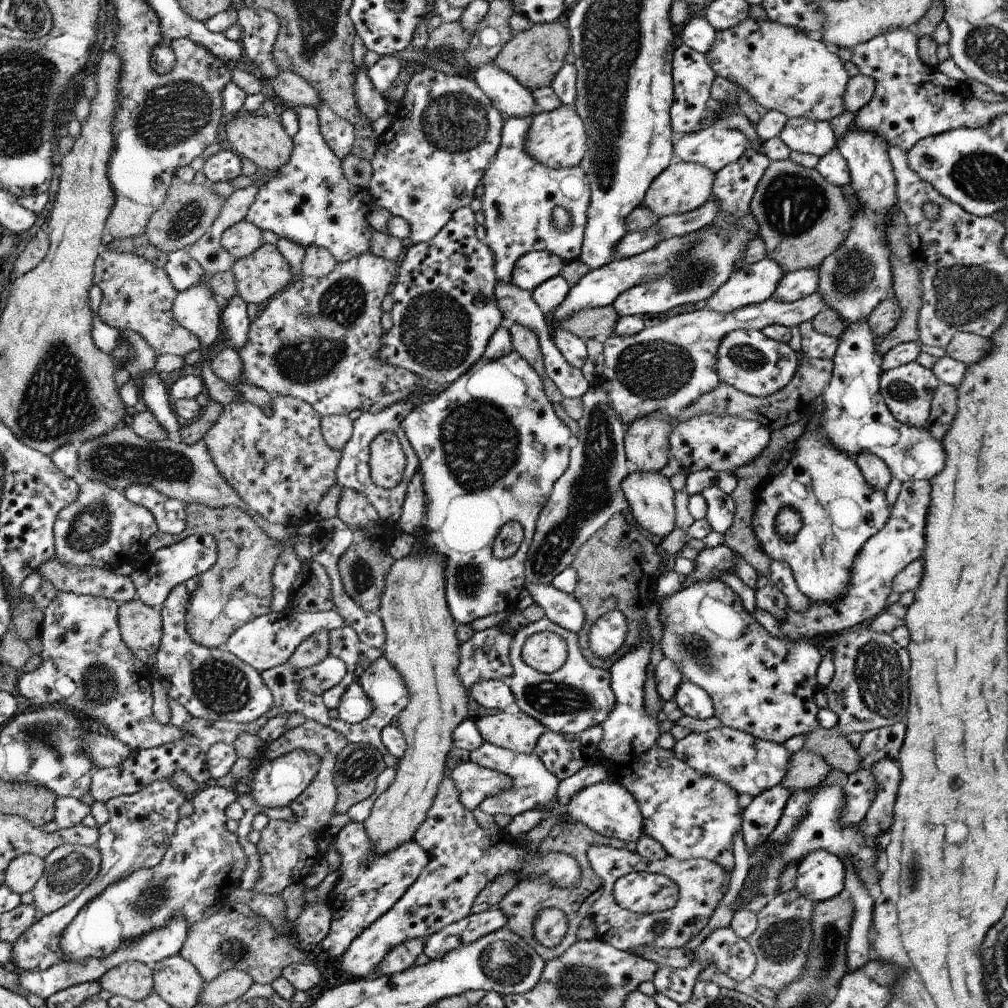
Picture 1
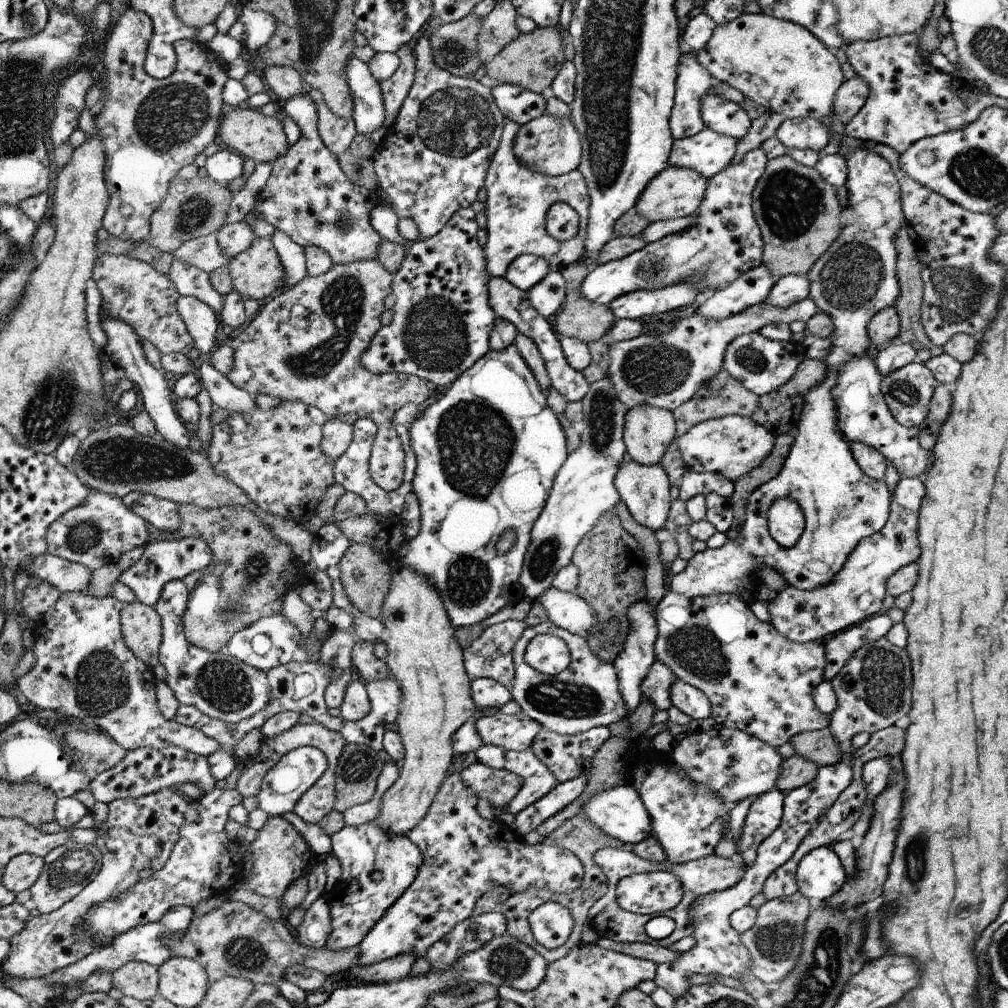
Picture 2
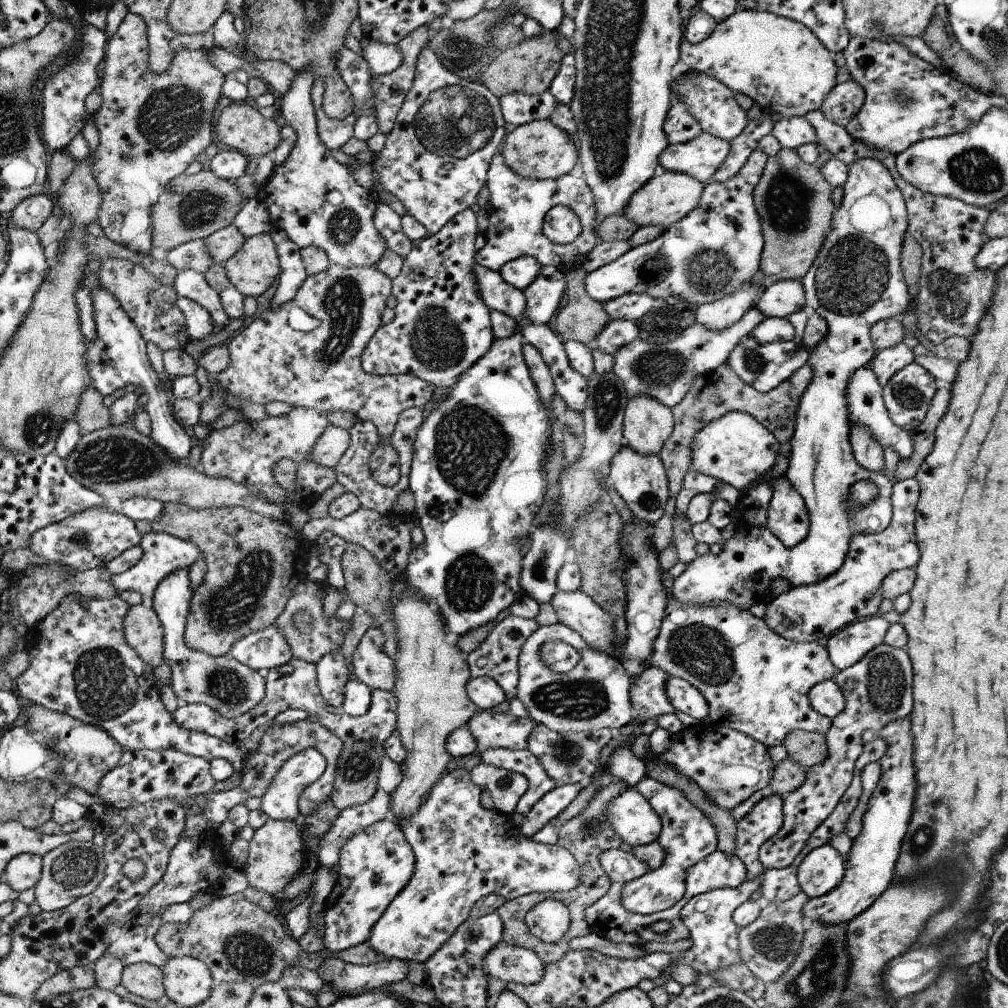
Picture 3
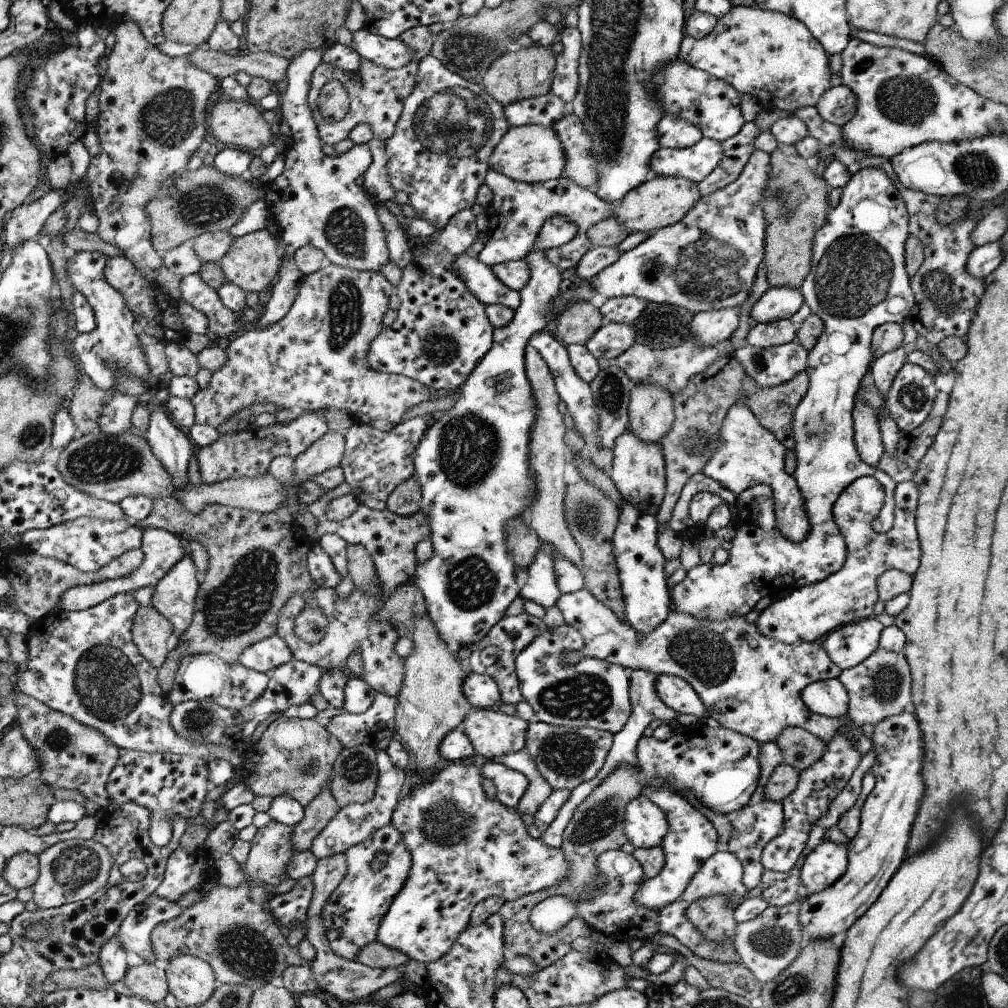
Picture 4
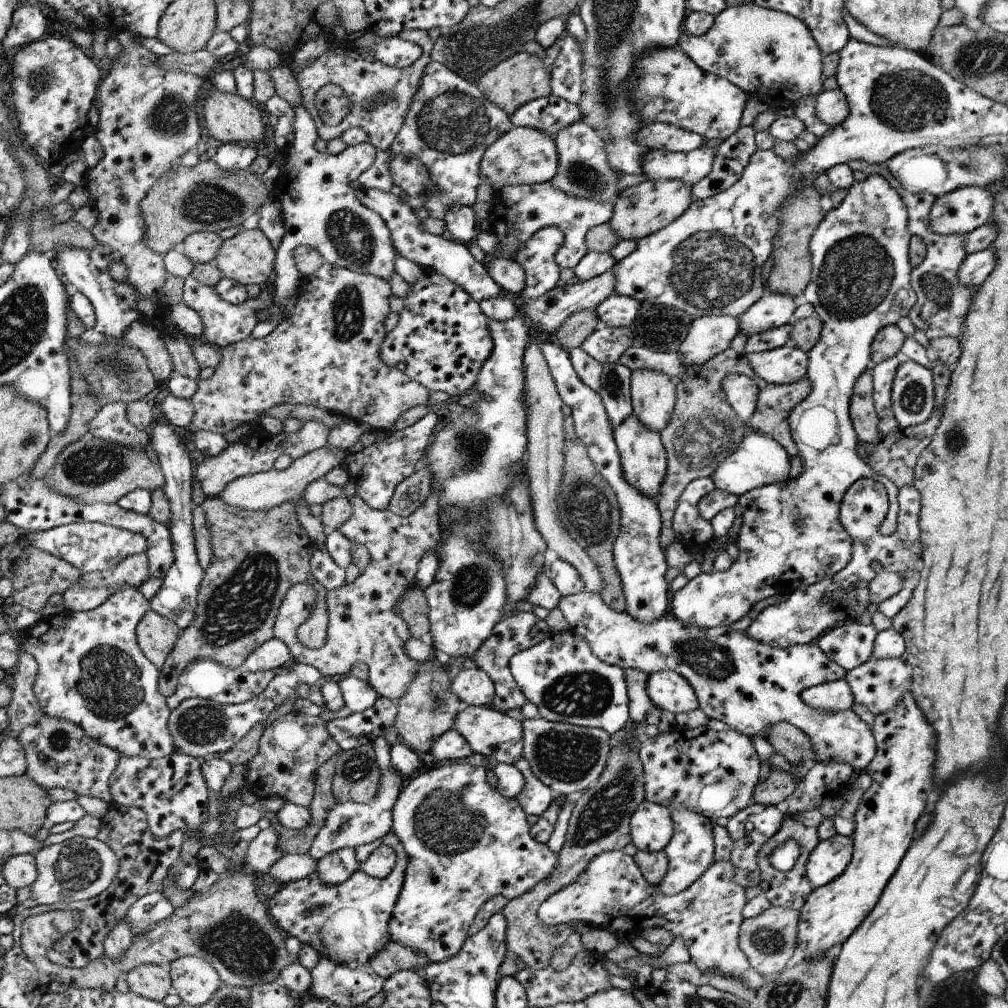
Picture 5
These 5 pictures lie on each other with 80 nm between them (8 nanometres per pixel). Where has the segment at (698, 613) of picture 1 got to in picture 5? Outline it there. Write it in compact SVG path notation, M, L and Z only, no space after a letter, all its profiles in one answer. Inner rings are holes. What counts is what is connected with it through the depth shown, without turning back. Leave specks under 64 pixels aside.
M586 590L574 596L562 597L559 608L572 630L588 641L592 652L600 660L621 669L635 668L647 675L665 670L681 674L692 685L702 712L709 719L716 718L726 722L739 733L750 738L752 735L765 738L767 730L773 724L780 721L793 724L811 740L817 762L839 761L849 764L857 773L864 772L876 754L877 746L871 726L867 726L851 708L845 711L814 709L801 699L803 690L844 679L847 675L847 670L830 660L817 644L800 644L781 649L758 642L744 631L728 632L728 627L698 628L684 624L669 614L654 623L646 624L636 620L625 610L618 612L610 608L600 594Z

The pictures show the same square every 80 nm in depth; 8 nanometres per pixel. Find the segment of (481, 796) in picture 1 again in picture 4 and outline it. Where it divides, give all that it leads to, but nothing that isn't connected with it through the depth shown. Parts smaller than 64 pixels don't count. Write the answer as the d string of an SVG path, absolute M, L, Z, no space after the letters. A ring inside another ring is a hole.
M490 761L482 768L485 778L490 778L497 788L497 798L507 807L516 808L520 797L528 788L528 779L516 769Z

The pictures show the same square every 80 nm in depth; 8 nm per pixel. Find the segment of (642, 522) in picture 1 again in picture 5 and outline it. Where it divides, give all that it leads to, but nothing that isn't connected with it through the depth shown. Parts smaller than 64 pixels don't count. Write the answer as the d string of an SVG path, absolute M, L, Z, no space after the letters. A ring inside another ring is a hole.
M632 412L613 430L625 479L649 497L657 498L667 471L667 452L661 433L650 430Z

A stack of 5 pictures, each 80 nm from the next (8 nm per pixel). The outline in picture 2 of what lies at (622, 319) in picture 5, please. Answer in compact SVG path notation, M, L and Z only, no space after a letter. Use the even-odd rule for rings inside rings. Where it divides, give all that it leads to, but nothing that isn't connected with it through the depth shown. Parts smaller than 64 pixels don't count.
M689 281L658 290L632 291L615 298L608 306L616 319L638 319L692 304L698 293L699 289Z

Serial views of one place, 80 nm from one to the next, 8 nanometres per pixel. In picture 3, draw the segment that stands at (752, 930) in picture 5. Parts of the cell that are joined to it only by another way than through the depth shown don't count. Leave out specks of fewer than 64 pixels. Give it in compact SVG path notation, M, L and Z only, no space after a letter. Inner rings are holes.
M803 892L796 893L783 903L769 903L760 911L757 919L738 931L739 951L743 962L760 980L772 982L780 978L794 962L801 949L807 921L803 916L803 906L809 901Z

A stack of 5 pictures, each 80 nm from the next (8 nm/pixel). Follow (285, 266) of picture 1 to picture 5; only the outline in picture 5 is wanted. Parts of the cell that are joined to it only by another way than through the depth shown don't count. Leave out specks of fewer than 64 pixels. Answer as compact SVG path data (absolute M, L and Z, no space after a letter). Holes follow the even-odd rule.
M240 226L239 232L232 238L223 240L222 248L215 258L216 266L224 276L234 279L240 284L259 284L261 287L268 278L272 276L274 270L274 246L269 238L259 228L251 230Z

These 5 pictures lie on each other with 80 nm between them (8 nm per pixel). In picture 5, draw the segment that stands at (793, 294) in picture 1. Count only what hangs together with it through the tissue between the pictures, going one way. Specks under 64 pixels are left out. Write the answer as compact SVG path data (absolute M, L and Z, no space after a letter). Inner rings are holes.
M767 292L739 316L740 332L750 337L792 323L799 302L788 295Z

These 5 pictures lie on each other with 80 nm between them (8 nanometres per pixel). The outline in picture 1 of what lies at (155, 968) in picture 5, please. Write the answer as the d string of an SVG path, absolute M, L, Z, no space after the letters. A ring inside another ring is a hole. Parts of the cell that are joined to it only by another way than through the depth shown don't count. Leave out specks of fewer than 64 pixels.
M140 961L125 962L99 978L101 988L114 995L139 1001L154 989L154 969Z

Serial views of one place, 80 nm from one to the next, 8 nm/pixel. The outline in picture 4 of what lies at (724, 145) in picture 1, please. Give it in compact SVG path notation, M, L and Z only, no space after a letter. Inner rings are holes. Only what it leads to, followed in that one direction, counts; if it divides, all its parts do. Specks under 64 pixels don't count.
M702 137L695 145L685 149L660 147L649 164L654 175L682 177L698 184L720 162L721 143L716 139Z

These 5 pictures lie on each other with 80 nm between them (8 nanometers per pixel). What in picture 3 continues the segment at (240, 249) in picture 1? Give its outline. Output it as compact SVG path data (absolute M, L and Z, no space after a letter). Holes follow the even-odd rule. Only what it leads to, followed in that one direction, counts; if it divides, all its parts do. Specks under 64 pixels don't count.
M232 224L213 232L210 236L203 239L203 241L210 258L213 258L213 262L224 264L243 246L244 239L246 238Z

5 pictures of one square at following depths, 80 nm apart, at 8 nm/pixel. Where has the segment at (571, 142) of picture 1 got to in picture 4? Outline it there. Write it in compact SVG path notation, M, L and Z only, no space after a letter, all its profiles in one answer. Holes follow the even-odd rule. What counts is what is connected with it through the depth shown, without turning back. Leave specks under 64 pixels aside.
M542 125L509 127L490 158L490 170L528 184L559 179L563 176L564 167L565 154L558 135L552 128Z

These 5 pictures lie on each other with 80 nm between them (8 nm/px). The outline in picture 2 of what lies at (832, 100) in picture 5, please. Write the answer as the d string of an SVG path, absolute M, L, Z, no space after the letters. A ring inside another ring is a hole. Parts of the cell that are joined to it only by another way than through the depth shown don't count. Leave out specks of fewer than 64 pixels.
M852 77L844 81L840 88L836 89L831 108L832 120L850 120L856 116L864 104L866 104L869 95L869 86L860 77Z

